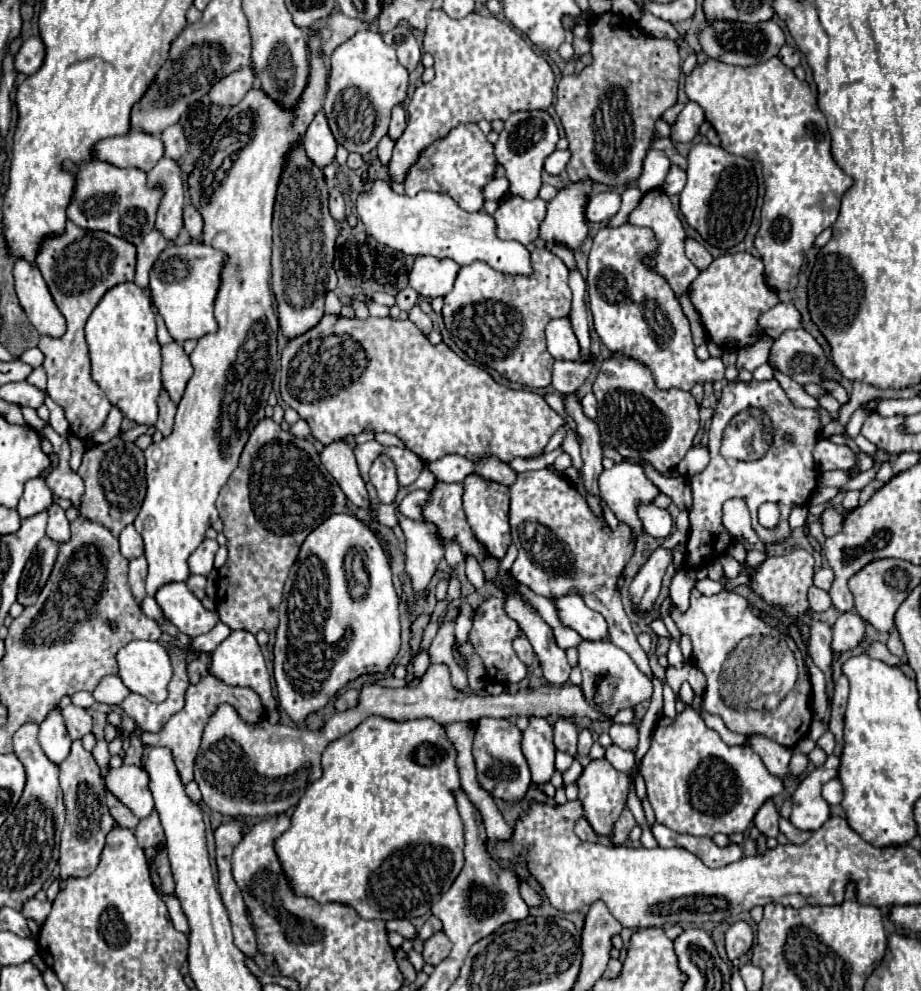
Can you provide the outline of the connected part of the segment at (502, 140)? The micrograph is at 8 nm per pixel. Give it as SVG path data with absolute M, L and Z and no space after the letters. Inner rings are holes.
M516 111L506 119L506 125L494 145L494 153L498 163L506 169L506 177L510 181L510 193L520 195L524 199L538 197L542 187L542 167L546 157L554 149L565 150L569 148L568 141L561 137L558 141L558 125L548 111ZM556 141L558 141L556 145Z

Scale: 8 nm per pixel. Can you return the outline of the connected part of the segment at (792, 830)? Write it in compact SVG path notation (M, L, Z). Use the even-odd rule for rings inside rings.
M780 819L780 831L788 837L789 842L793 844L802 844L805 843L808 839L810 839L810 835L812 835L812 831L802 831L802 829L798 829L798 827L794 827L790 821L786 821L786 819Z

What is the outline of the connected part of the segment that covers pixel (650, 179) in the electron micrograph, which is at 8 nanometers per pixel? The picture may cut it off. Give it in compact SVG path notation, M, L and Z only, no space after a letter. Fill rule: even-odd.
M650 149L644 157L642 173L638 177L638 189L642 193L648 193L652 189L660 189L664 185L664 177L666 177L668 169L670 169L670 161L664 155L664 151Z

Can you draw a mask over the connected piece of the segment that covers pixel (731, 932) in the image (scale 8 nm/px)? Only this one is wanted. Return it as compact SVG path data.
M738 921L734 925L730 925L730 929L726 931L726 953L728 959L736 959L744 953L748 953L752 949L754 943L754 931L746 921Z

